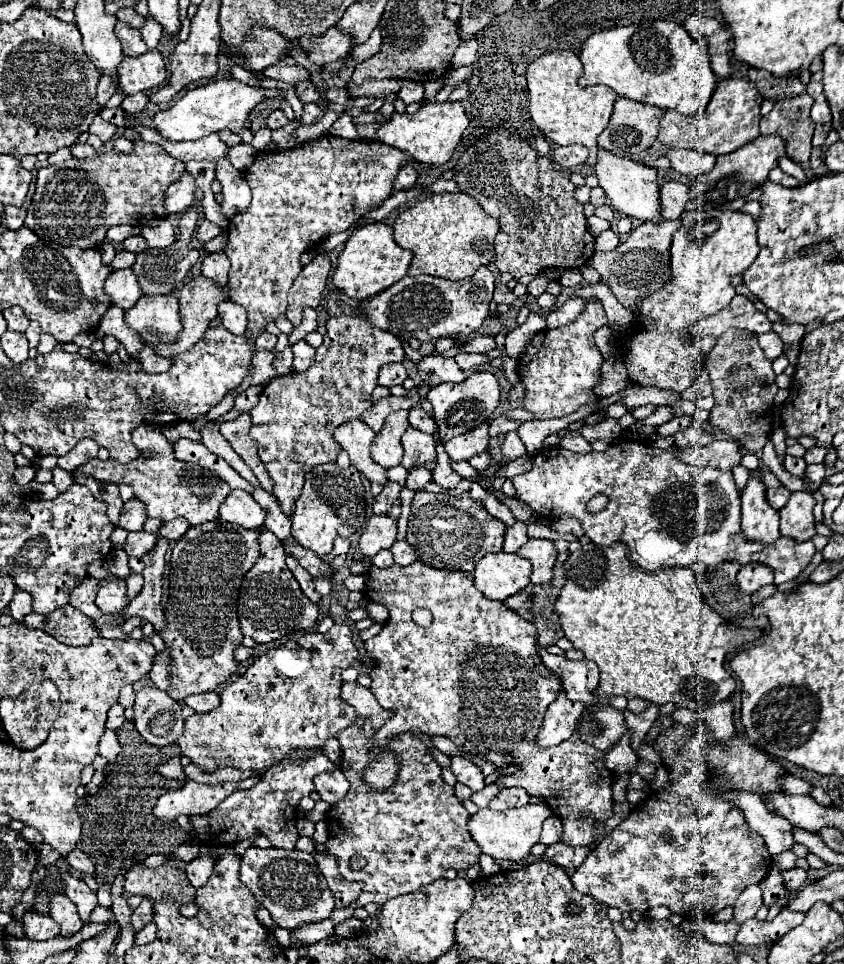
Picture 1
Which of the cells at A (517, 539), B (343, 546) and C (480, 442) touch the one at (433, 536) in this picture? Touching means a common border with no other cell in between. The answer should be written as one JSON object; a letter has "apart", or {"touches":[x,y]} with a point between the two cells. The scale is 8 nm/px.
{"A":{"touches":[503,538]},"B":"apart","C":"apart"}

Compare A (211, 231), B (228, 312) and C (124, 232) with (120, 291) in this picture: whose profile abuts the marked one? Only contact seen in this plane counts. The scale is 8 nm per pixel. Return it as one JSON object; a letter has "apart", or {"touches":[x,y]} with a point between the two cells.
{"A":"apart","B":"apart","C":"apart"}

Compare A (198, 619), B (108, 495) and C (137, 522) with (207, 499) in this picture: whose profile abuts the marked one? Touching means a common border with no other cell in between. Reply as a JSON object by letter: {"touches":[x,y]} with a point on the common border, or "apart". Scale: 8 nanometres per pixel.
{"A":{"touches":[205,521]},"B":{"touches":[96,478]},"C":{"touches":[144,505]}}

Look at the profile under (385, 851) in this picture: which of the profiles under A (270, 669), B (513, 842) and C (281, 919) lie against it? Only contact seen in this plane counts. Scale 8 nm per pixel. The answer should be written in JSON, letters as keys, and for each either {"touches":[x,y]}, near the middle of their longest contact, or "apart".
{"A":{"touches":[350,706]},"B":{"touches":[471,835]},"C":{"touches":[312,921]}}

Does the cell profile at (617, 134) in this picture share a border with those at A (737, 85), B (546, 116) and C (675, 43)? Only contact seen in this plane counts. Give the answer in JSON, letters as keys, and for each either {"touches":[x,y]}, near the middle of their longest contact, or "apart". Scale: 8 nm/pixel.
{"A":{"touches":[658,125]},"B":{"touches":[607,124]},"C":{"touches":[642,103]}}

